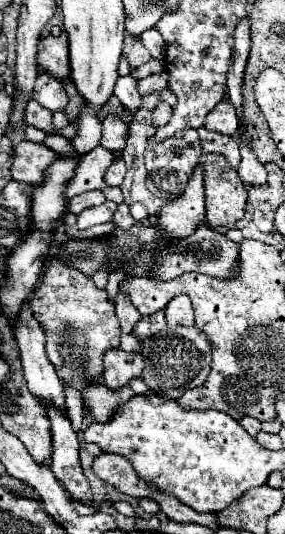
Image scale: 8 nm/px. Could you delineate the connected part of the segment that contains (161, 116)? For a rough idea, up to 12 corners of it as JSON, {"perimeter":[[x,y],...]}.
{"perimeter":[[158,102],[152,112],[152,126],[160,128],[172,116],[166,102]]}

